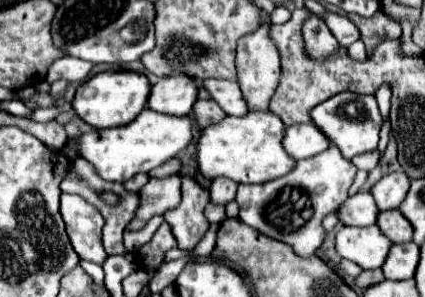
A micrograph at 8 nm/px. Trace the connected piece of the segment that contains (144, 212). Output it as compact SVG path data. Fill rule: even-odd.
M171 174L161 180L151 178L139 190L139 206L137 206L135 218L129 222L127 230L141 230L153 216L163 216L165 212L177 208L181 202L179 188L181 188L179 174Z

